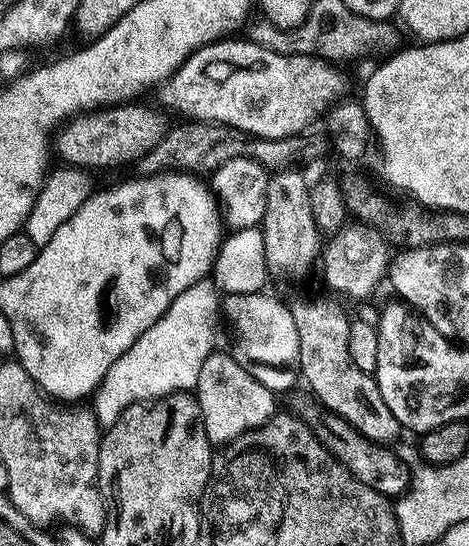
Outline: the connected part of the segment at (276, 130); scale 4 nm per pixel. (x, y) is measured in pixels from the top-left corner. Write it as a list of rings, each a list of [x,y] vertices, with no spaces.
[[[249,38],[238,39],[218,40],[196,50],[161,85],[161,103],[167,109],[175,108],[176,111],[183,112],[186,115],[183,117],[194,122],[227,124],[230,128],[259,138],[284,138],[305,133],[306,127],[313,120],[321,121],[347,95],[346,80],[334,69],[337,67],[333,63],[320,60],[316,56],[276,54],[264,46],[254,44]]]

